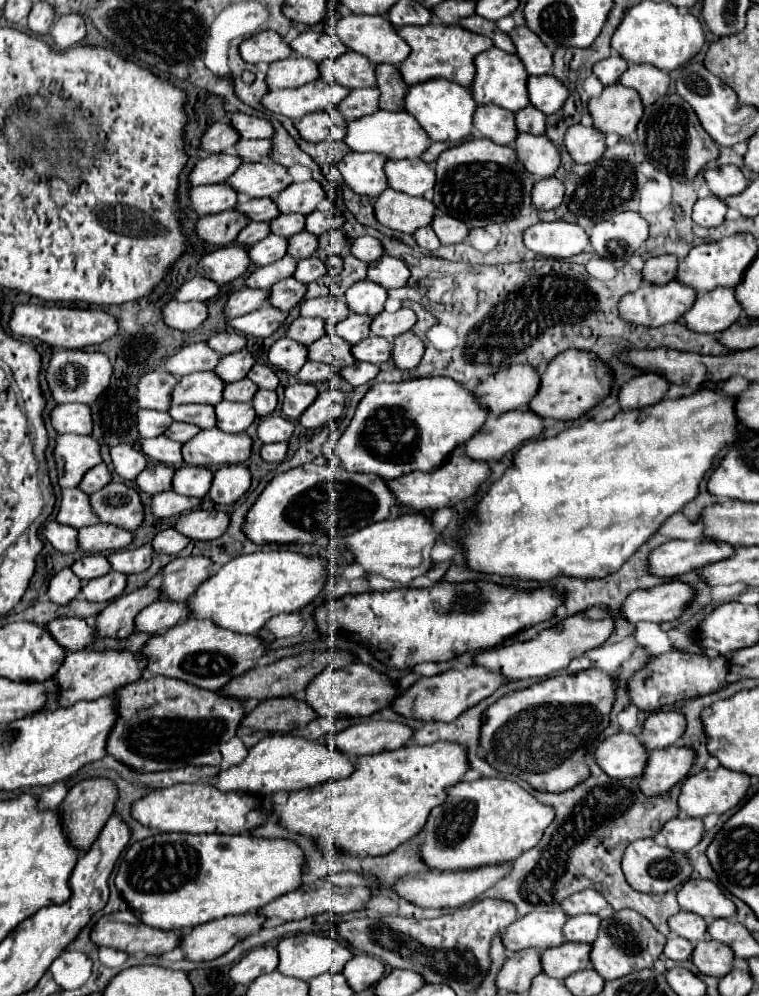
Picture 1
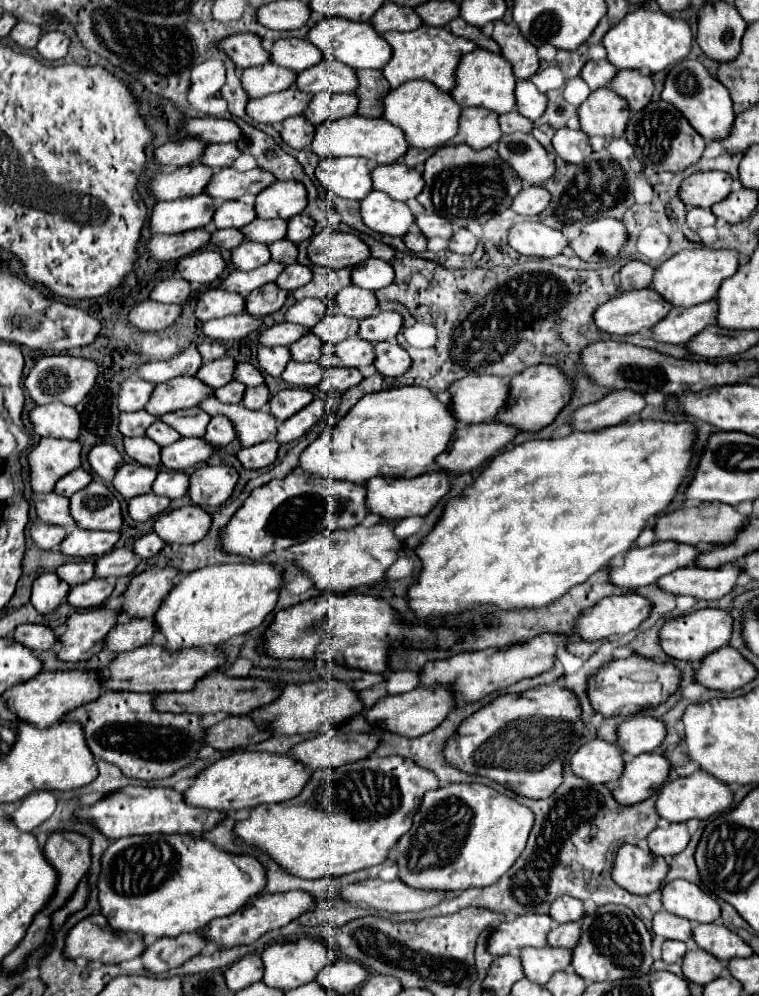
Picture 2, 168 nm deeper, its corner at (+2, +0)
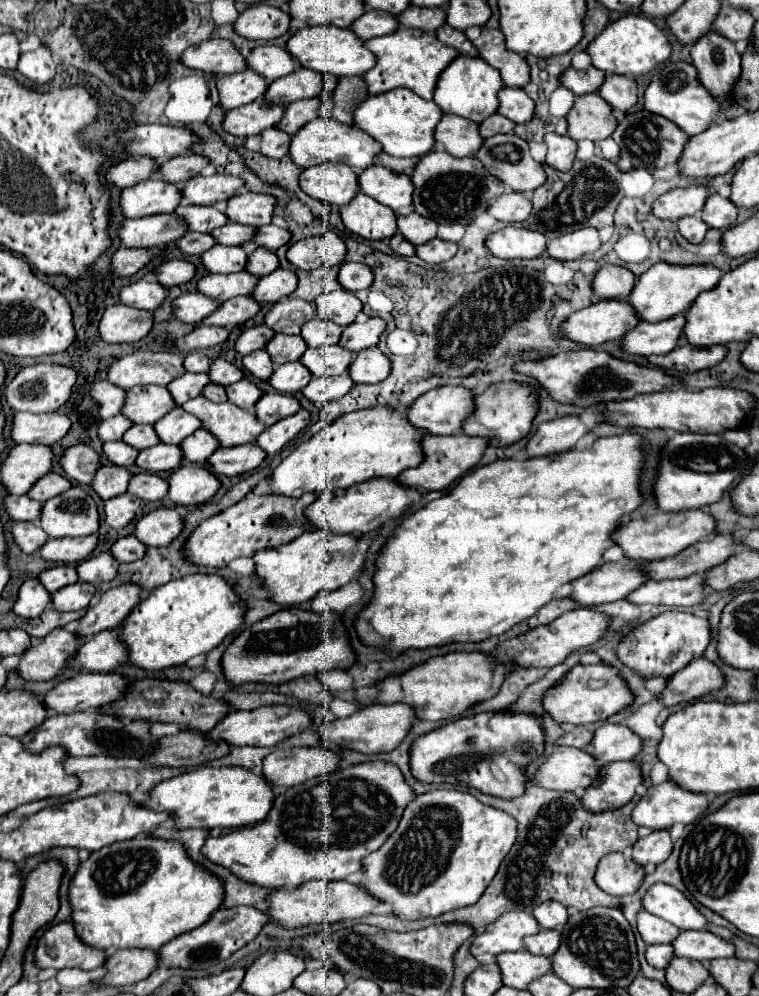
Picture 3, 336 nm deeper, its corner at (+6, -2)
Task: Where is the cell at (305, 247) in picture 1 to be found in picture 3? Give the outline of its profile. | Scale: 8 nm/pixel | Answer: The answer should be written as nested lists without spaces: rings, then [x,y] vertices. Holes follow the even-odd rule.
[[[256,248],[256,250],[248,256],[246,270],[248,270],[250,274],[266,276],[266,274],[274,272],[276,268],[280,268],[278,256],[276,256],[272,250],[268,250],[268,248]]]

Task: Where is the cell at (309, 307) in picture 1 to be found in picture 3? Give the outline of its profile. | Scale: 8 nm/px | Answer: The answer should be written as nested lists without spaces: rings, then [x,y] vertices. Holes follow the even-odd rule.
[[[284,298],[270,308],[264,324],[274,332],[300,334],[302,326],[312,318],[316,318],[316,310],[310,302],[300,298]]]

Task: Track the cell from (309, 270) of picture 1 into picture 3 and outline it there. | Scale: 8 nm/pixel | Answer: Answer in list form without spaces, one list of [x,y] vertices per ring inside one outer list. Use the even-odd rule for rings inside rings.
[[[278,268],[272,274],[258,280],[252,296],[260,304],[268,304],[268,302],[274,304],[274,302],[290,296],[290,292],[296,290],[296,284],[298,284],[298,278],[292,270]]]

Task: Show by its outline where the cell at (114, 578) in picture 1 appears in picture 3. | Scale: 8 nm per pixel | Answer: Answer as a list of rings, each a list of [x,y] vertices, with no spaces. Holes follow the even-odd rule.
[[[76,582],[72,586],[60,588],[52,594],[52,606],[56,610],[82,610],[88,608],[92,596],[96,594],[96,586],[88,582]]]

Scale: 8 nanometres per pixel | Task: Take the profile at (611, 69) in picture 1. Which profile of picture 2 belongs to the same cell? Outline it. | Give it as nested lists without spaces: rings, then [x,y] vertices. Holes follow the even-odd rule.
[[[598,60],[598,62],[586,62],[580,76],[590,86],[590,90],[596,90],[608,86],[608,82],[616,76],[616,72],[618,70],[608,60]]]

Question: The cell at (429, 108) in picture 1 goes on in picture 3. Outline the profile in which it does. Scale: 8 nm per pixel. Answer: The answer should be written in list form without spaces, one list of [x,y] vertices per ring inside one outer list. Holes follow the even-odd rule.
[[[396,88],[378,96],[370,96],[356,108],[354,124],[366,130],[372,138],[376,138],[386,154],[410,158],[410,156],[424,156],[434,146],[434,130],[444,112],[436,102],[428,102],[416,96],[410,88]]]

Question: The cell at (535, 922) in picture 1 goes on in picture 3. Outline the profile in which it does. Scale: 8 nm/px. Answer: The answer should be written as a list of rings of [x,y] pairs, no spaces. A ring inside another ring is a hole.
[[[506,912],[496,922],[492,922],[482,934],[478,934],[472,942],[470,952],[474,956],[480,954],[502,954],[524,948],[524,936],[532,936],[540,932],[536,918],[526,912]]]

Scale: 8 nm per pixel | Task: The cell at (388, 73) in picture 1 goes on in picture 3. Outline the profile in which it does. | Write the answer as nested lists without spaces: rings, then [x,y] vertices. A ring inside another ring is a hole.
[[[348,76],[340,78],[338,86],[330,92],[334,102],[334,110],[330,118],[342,124],[354,124],[354,110],[368,98],[368,86],[362,76]]]

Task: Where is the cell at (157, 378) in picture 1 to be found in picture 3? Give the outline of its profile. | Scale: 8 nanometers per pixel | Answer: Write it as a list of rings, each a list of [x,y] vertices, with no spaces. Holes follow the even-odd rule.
[[[96,382],[90,388],[90,396],[98,402],[98,412],[102,418],[120,414],[120,408],[124,406],[124,390],[116,388],[112,382]]]

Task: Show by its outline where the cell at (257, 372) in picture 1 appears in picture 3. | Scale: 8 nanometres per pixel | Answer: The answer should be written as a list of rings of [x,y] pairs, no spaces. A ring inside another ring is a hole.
[[[214,360],[208,374],[210,374],[210,380],[220,386],[228,386],[244,378],[244,372],[226,360]]]

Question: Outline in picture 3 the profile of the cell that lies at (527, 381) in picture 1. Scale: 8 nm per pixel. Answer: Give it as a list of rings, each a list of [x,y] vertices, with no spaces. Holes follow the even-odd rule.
[[[454,384],[438,386],[412,404],[408,420],[430,434],[458,434],[466,412],[472,412],[472,396],[468,388],[456,388]]]

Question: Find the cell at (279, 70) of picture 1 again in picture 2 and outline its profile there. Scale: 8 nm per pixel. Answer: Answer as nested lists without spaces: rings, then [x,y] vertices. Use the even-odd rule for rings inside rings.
[[[266,62],[262,66],[246,68],[240,76],[240,82],[248,98],[260,98],[260,96],[290,88],[294,78],[296,78],[296,72],[284,70],[282,66],[276,66],[274,62]]]

